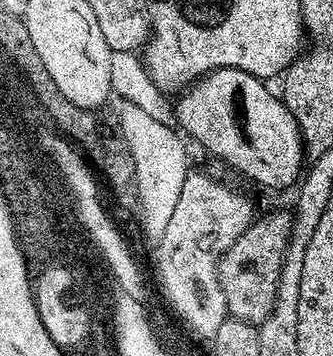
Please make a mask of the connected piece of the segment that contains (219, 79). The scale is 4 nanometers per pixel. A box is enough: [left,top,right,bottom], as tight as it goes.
[176,69,307,189]

